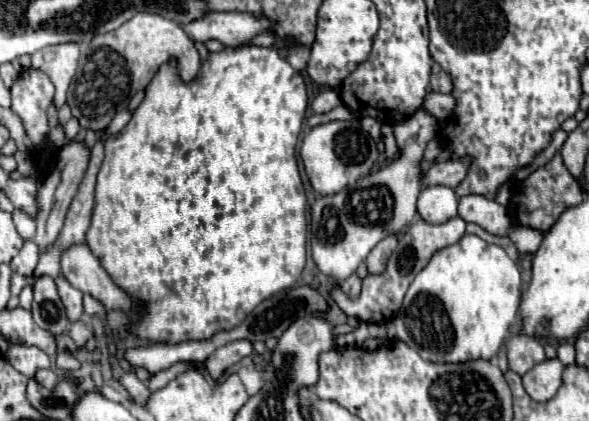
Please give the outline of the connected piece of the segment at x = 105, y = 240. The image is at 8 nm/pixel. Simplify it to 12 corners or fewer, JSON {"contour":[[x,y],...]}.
{"contour":[[277,48],[165,62],[87,244],[211,338],[295,284],[307,86]]}

